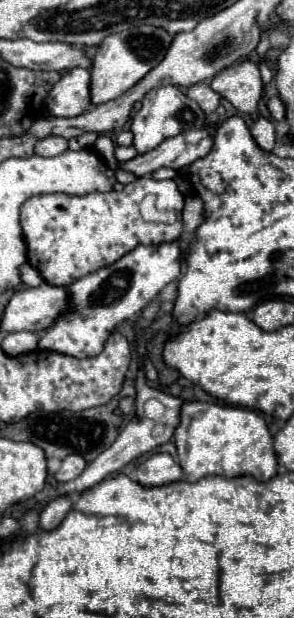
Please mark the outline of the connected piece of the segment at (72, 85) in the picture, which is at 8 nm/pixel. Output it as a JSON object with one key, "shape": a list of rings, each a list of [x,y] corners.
{"shape":[[[73,68],[53,86],[45,104],[53,116],[79,116],[91,106],[91,72],[85,68]]]}

